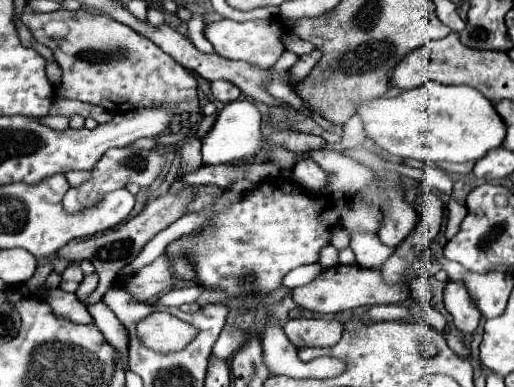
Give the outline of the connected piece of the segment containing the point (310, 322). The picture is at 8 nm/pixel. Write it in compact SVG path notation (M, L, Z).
M290 319L283 328L291 343L299 349L333 347L343 335L343 325L337 319Z

